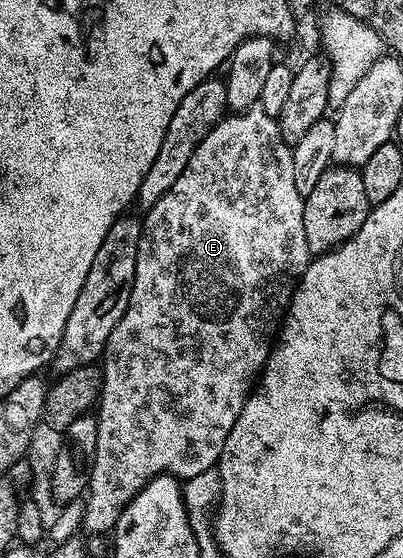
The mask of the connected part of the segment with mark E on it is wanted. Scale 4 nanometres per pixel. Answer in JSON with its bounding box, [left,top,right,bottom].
[82,106,313,533]

